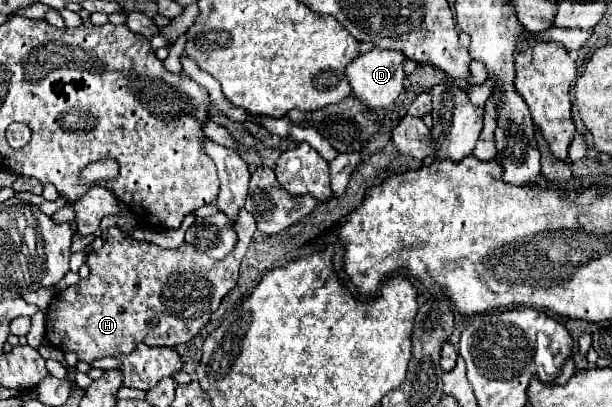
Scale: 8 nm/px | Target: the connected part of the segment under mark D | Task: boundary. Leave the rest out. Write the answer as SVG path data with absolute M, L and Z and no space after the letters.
M374 47L372 51L358 55L348 67L346 67L346 79L352 87L352 95L368 109L382 109L392 105L398 95L402 93L404 85L404 67L402 61L406 57L400 51L390 51L390 49L378 49Z

